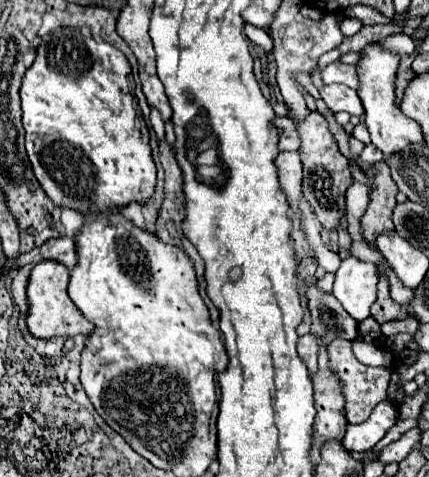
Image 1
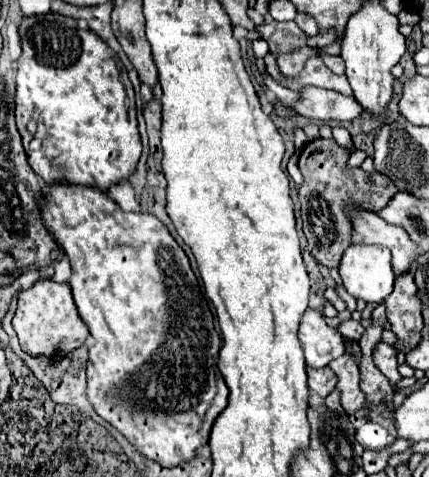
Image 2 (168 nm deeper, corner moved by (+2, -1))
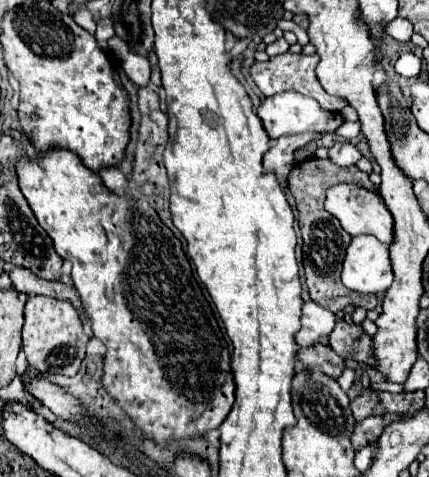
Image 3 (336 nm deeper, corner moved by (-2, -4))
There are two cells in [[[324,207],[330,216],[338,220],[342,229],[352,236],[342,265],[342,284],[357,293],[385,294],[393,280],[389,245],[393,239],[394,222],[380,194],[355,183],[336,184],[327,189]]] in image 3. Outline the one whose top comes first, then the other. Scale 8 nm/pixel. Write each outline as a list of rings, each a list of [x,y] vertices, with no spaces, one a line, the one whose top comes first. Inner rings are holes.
[[[355,183],[332,185],[326,191],[324,207],[327,213],[335,217],[342,229],[350,236],[370,234],[370,236],[379,239],[384,245],[389,246],[391,244],[394,234],[394,222],[379,193]]]
[[[370,234],[352,237],[346,249],[342,284],[362,294],[385,294],[393,280],[389,246]]]

